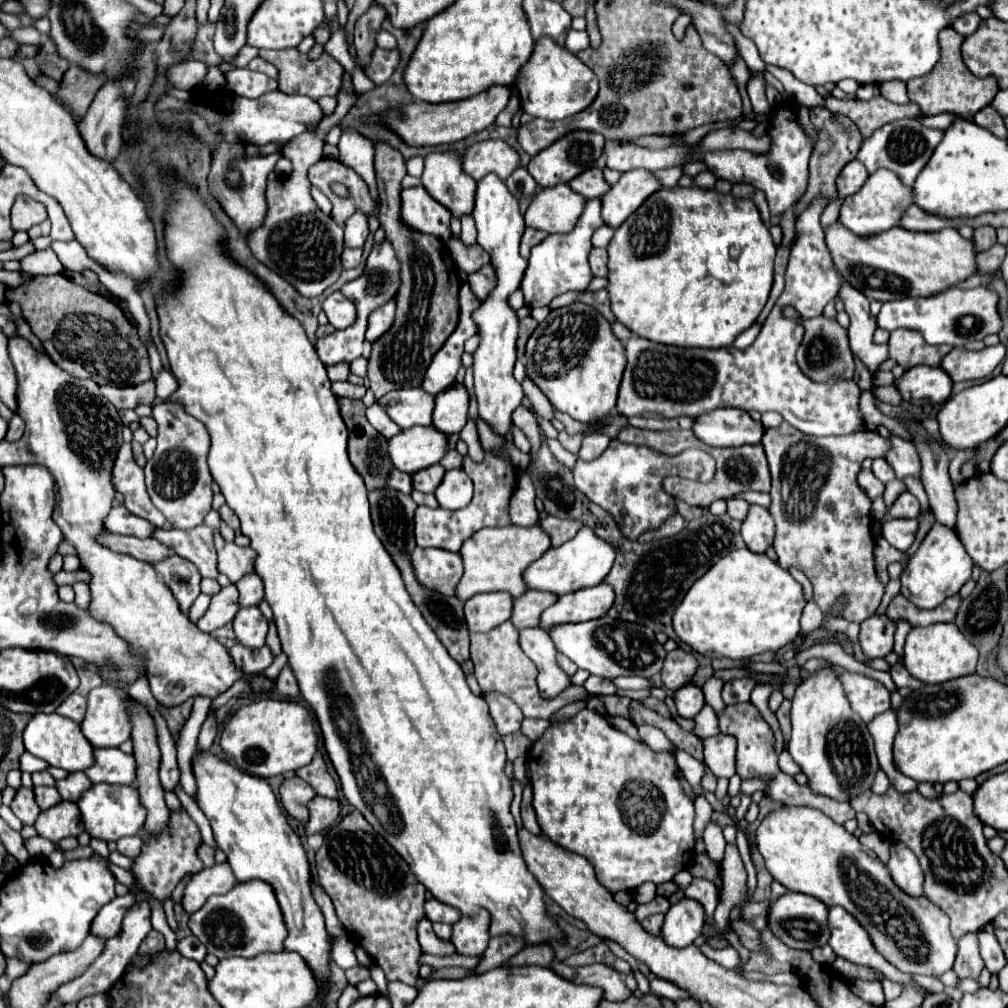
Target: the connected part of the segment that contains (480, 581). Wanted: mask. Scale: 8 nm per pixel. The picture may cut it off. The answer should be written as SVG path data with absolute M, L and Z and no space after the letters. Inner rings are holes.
M538 524L532 528L522 528L522 526L482 528L480 532L464 540L460 548L460 556L464 562L464 574L456 586L456 598L466 602L474 594L485 592L508 592L514 598L522 596L526 592L524 580L522 580L524 568L530 562L538 560L548 548L550 548L550 540Z

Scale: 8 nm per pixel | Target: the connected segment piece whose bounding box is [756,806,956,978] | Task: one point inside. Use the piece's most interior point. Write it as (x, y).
(805, 851)

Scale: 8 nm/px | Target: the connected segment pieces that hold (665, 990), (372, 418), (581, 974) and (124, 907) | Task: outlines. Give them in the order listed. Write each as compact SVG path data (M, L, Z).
M656 977L650 979L650 988L654 993L661 994L674 1002L676 1002L676 1000L691 998L675 984Z
M372 404L368 410L366 410L366 418L368 422L388 440L392 436L396 436L400 432L400 428L388 418L388 414L378 406L378 404Z
M554 960L550 964L550 968L554 968L554 972L558 972L560 976L564 976L566 980L570 980L574 984L590 984L590 986L602 988L606 1000L624 1002L632 996L632 990L626 988L622 974L606 964L590 964L590 966L582 966L582 968L570 968L570 966Z
M132 892L118 896L116 900L108 902L106 906L102 906L102 910L98 912L98 916L92 922L92 932L102 936L102 938L112 938L116 936L116 932L120 932L122 928L122 920L124 914L136 904L136 896Z

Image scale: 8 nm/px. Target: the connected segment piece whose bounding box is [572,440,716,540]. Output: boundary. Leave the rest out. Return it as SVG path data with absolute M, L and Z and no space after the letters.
M612 440L610 446L592 462L578 460L572 474L576 488L594 504L612 514L620 532L628 540L636 540L642 532L658 530L670 516L678 514L674 496L666 494L662 482L666 476L680 476L688 480L708 482L714 476L714 460L702 450L688 450L678 456L660 454L652 448Z

